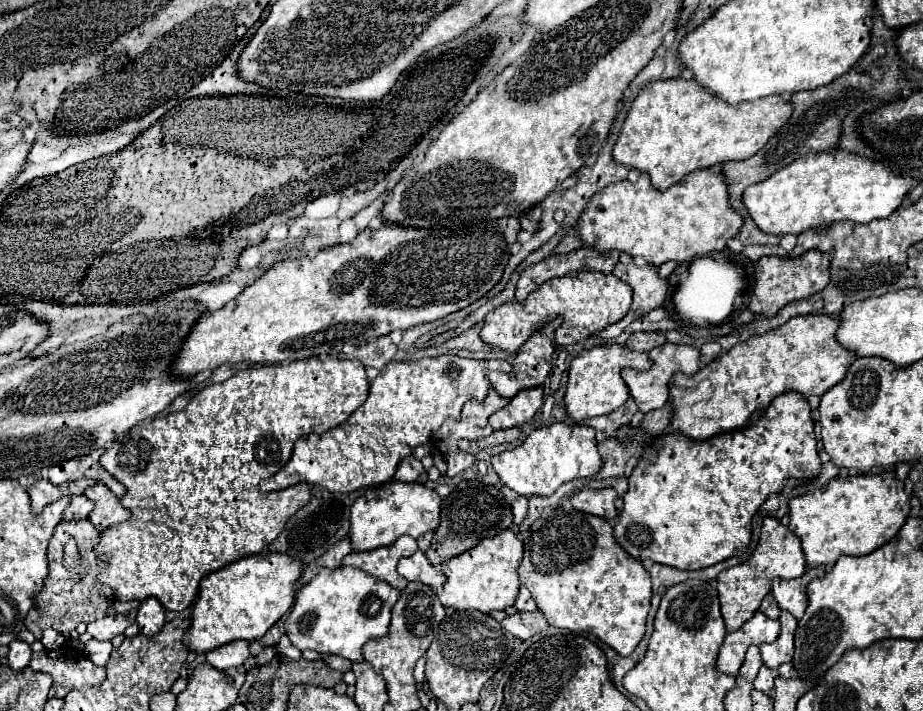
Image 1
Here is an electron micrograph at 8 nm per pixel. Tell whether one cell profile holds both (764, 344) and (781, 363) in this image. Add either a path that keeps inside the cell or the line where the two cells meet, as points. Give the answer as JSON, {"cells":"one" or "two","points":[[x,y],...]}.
{"cells":"one","points":[[767,338],[777,352]]}

